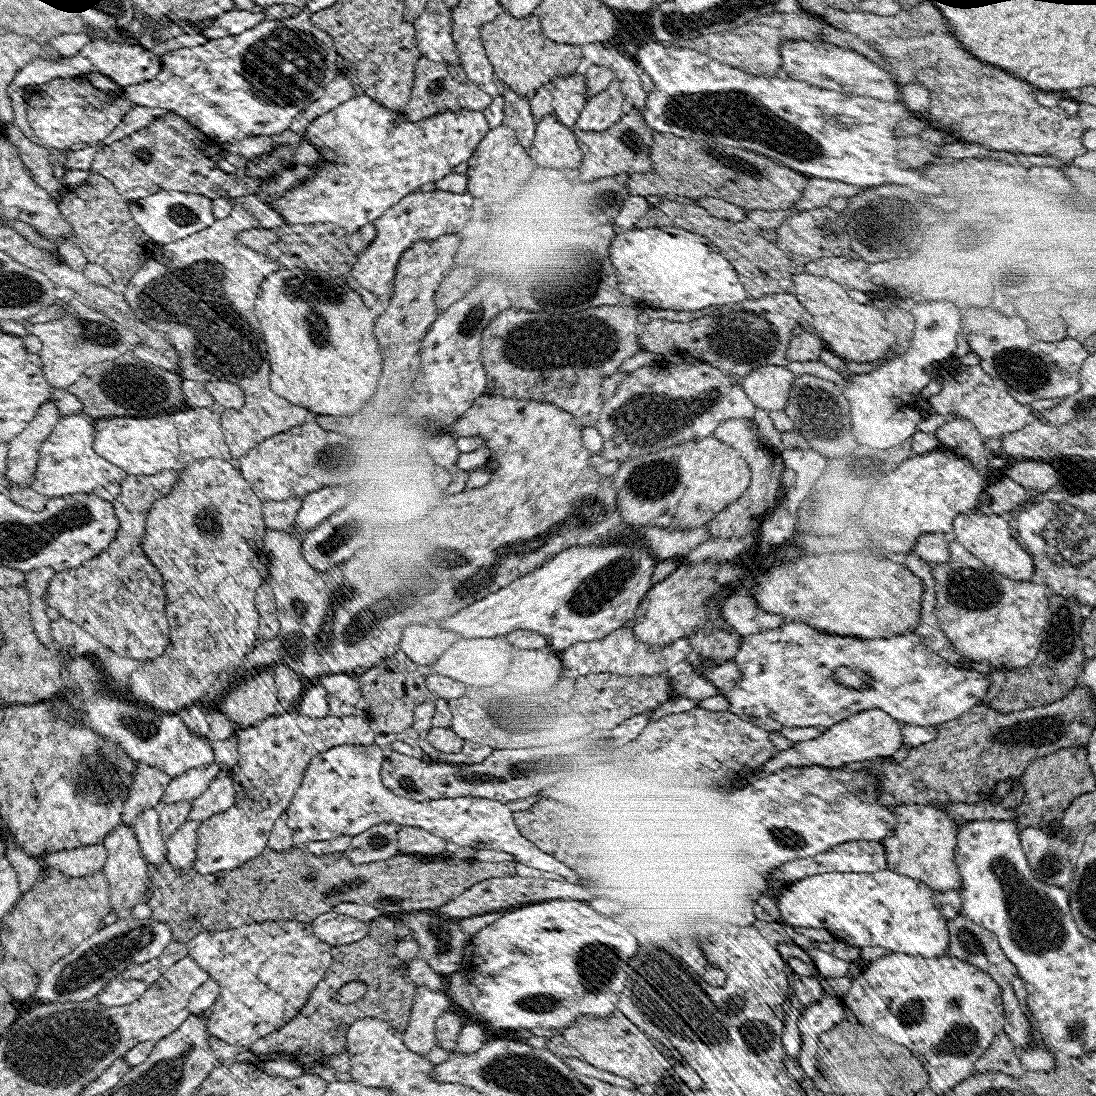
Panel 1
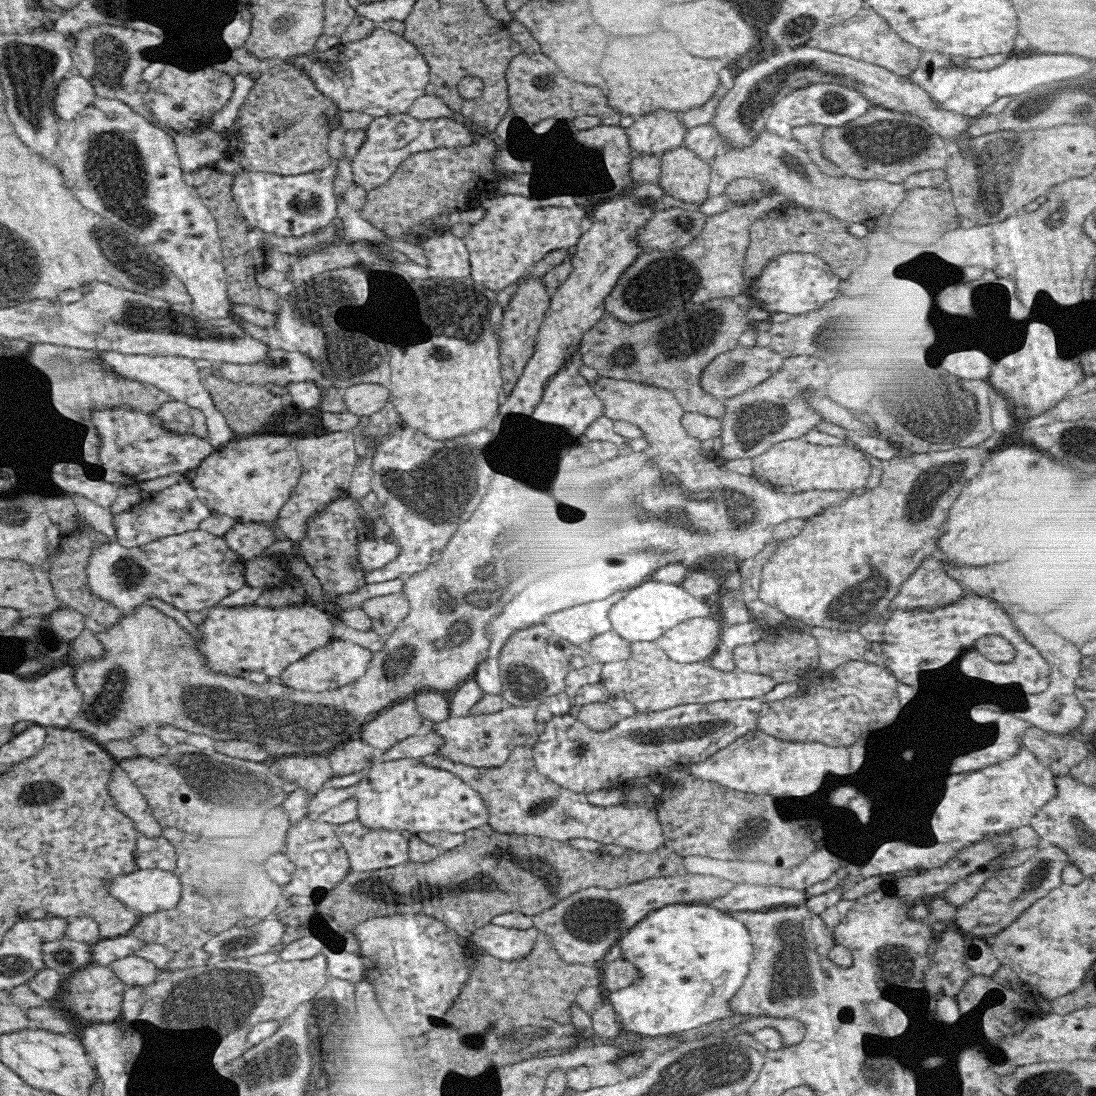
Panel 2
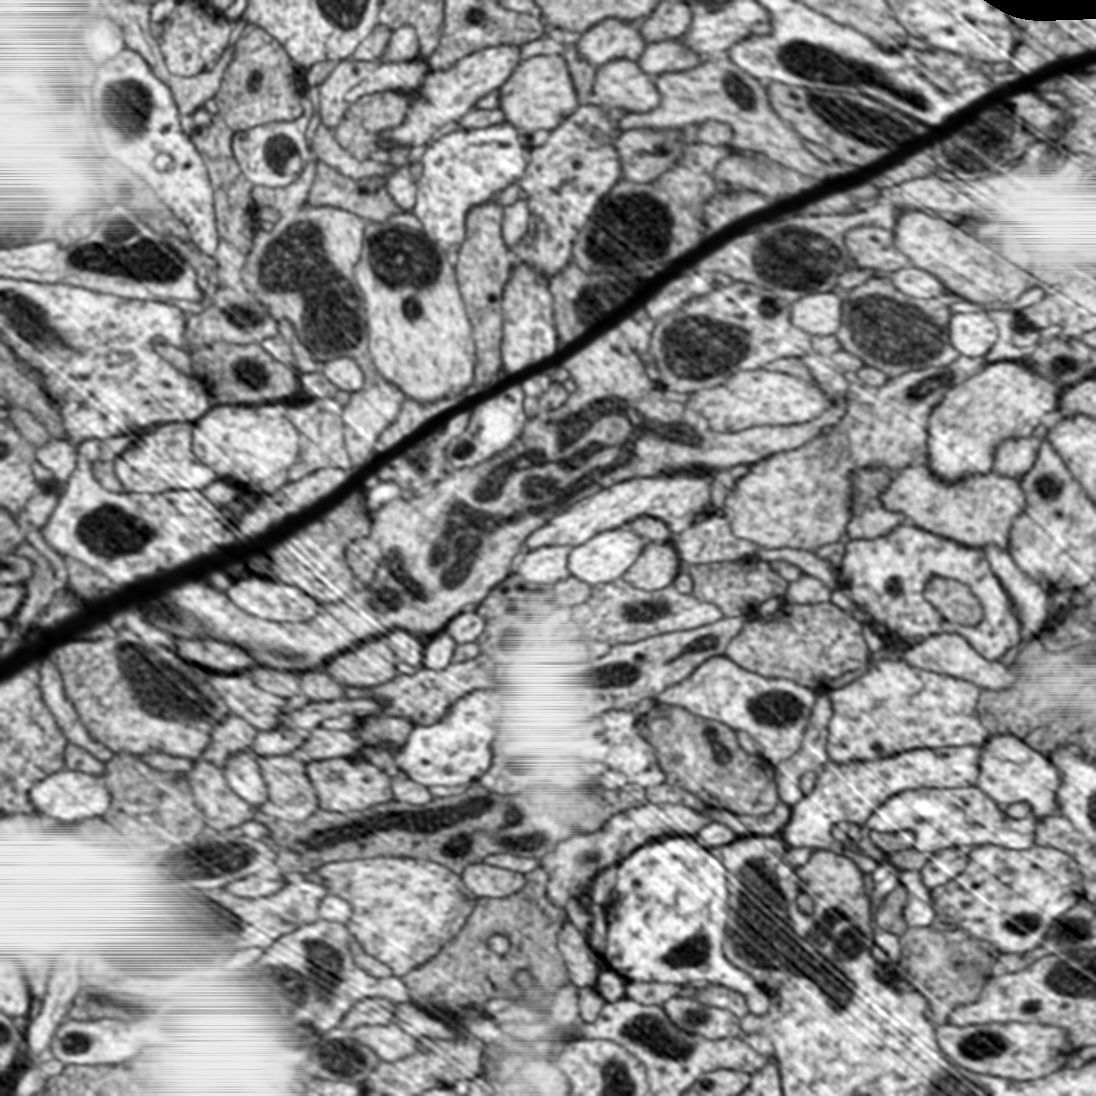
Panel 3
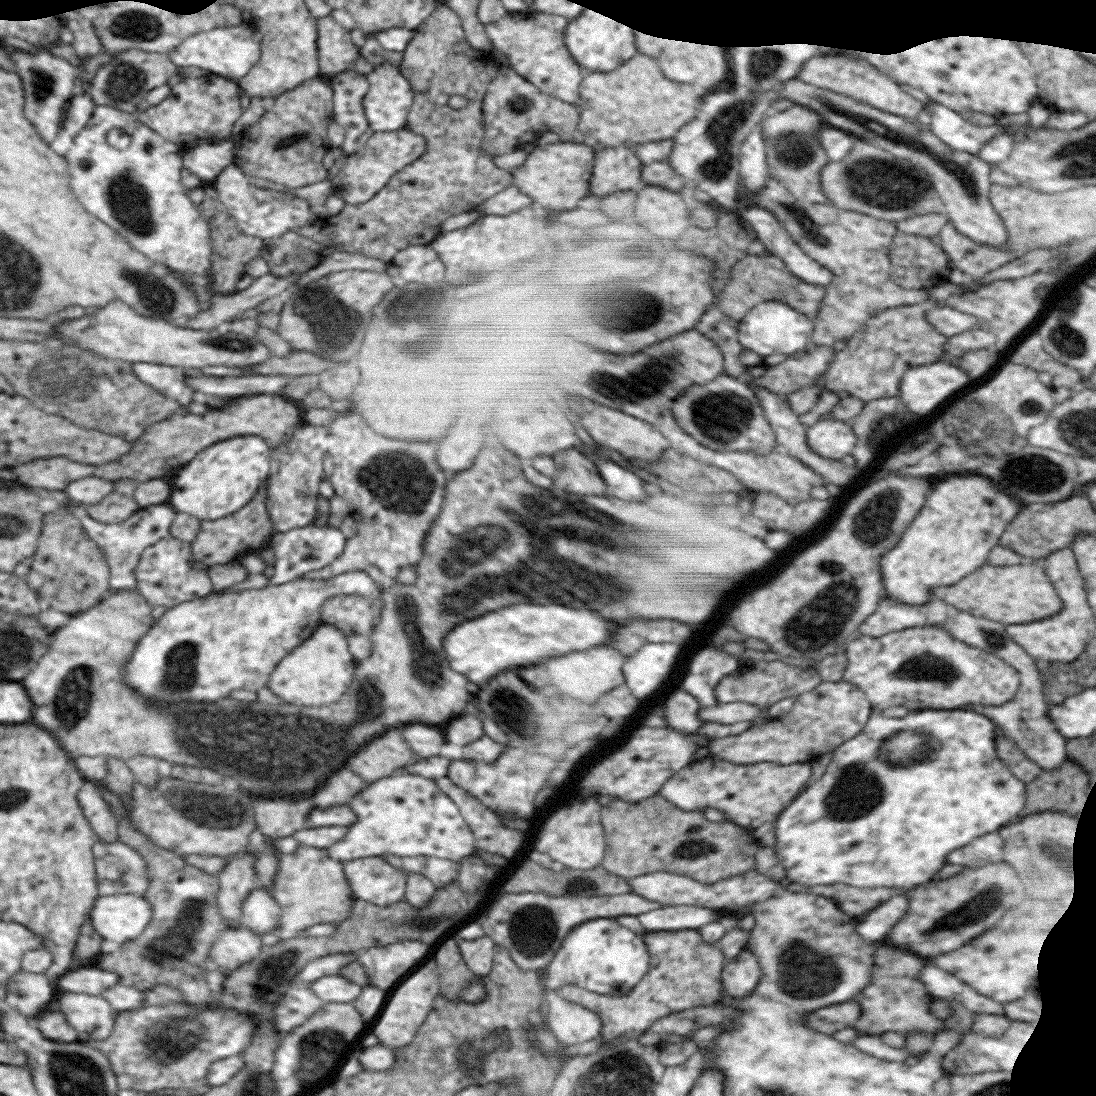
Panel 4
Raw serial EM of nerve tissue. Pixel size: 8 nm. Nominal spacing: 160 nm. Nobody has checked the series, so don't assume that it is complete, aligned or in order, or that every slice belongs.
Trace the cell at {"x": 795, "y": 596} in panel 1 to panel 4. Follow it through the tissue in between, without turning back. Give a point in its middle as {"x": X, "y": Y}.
{"x": 1020, "y": 595}

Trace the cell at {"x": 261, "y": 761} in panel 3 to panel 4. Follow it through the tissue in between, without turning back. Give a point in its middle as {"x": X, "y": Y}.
{"x": 313, "y": 890}

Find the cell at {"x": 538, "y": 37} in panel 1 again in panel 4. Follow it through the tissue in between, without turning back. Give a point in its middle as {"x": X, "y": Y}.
{"x": 636, "y": 105}

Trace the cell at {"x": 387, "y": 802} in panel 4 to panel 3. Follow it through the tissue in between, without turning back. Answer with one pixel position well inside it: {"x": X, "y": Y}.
{"x": 455, "y": 752}

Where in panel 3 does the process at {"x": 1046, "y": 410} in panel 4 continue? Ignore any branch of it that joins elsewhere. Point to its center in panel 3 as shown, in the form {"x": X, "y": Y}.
{"x": 976, "y": 271}

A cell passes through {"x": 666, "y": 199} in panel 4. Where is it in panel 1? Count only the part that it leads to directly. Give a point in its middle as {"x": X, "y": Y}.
{"x": 554, "y": 145}

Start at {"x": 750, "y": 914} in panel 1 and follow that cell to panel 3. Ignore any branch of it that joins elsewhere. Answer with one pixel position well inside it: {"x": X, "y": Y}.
{"x": 851, "y": 793}

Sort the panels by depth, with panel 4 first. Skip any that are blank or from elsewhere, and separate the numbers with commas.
4, 2, 3, 1

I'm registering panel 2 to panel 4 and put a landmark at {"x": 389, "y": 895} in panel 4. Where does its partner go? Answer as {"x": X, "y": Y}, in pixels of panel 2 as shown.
{"x": 399, "y": 870}

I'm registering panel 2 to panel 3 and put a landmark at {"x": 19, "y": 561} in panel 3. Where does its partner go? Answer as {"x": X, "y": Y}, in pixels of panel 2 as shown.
{"x": 37, "y": 614}

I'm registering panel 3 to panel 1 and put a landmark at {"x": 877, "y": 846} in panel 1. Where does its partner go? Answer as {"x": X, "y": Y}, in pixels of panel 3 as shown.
{"x": 953, "y": 757}

